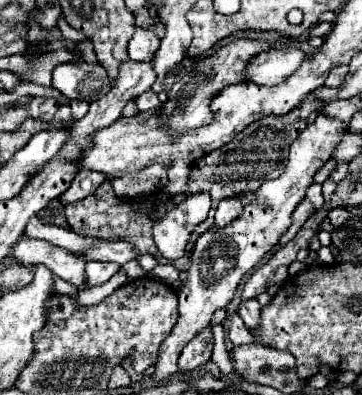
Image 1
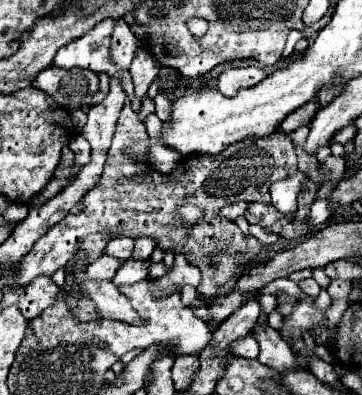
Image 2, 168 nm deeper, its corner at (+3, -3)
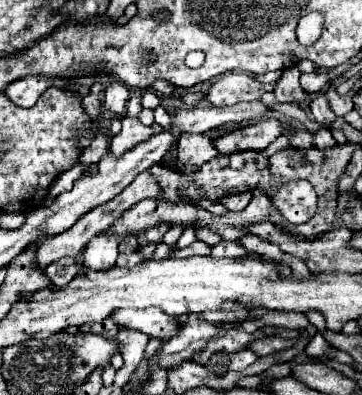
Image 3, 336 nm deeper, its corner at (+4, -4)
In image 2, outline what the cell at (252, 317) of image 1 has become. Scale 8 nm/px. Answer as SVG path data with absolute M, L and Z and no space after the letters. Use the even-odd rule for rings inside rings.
M263 326L263 328L257 328L253 332L253 338L261 346L261 352L259 352L261 364L267 364L269 368L279 370L281 374L285 370L301 368L299 362L297 362L297 354L291 350L291 346L283 340L283 336L277 330Z

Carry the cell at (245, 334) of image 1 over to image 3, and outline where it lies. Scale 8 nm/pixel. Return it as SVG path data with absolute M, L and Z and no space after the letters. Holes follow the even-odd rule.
M242 349L238 353L232 353L230 357L232 357L232 363L230 363L232 371L244 371L248 365L252 365L258 359L258 355L252 349Z

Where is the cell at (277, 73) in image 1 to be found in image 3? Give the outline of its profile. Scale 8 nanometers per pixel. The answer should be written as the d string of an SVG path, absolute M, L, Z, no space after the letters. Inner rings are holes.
M224 73L208 89L206 99L210 105L224 107L242 101L258 101L264 93L264 85L258 83L250 73Z

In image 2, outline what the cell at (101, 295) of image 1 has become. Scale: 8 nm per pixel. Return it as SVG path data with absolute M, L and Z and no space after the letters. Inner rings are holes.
M149 258L147 260L127 260L117 270L113 284L123 286L123 284L135 284L139 280L145 280L149 276L149 266L151 266Z

